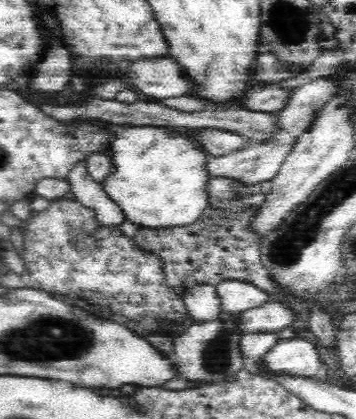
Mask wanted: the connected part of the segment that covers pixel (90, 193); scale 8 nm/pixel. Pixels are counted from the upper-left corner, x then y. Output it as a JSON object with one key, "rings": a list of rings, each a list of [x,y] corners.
{"rings":[[[79,161],[66,175],[70,182],[69,196],[84,207],[94,210],[98,222],[104,226],[119,226],[124,223],[124,213],[121,213],[116,202],[108,197],[98,183],[88,173],[87,161]]]}

